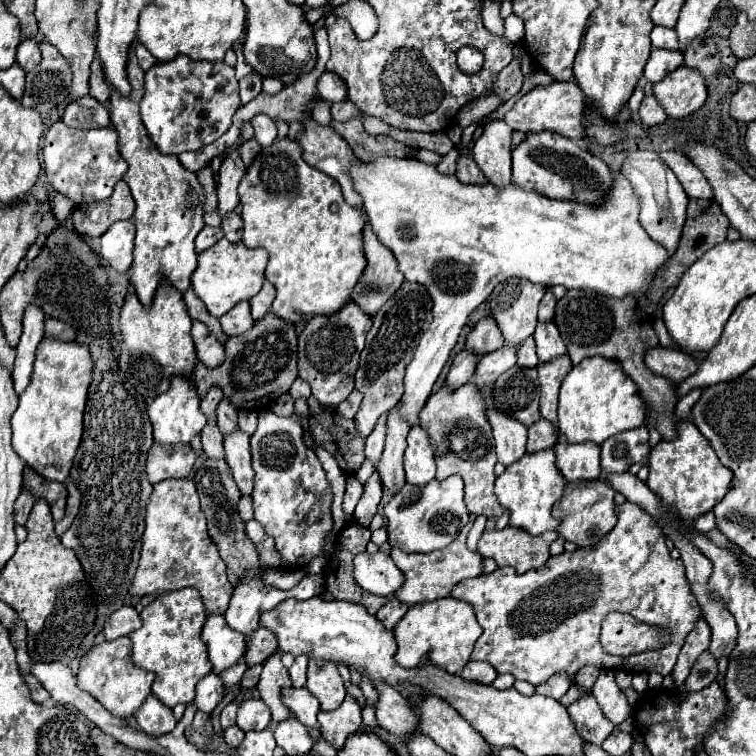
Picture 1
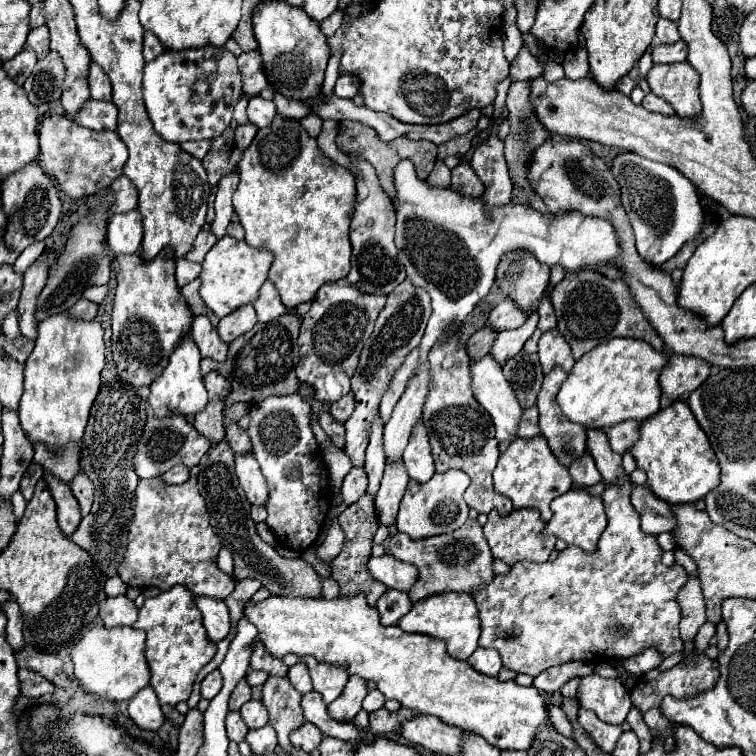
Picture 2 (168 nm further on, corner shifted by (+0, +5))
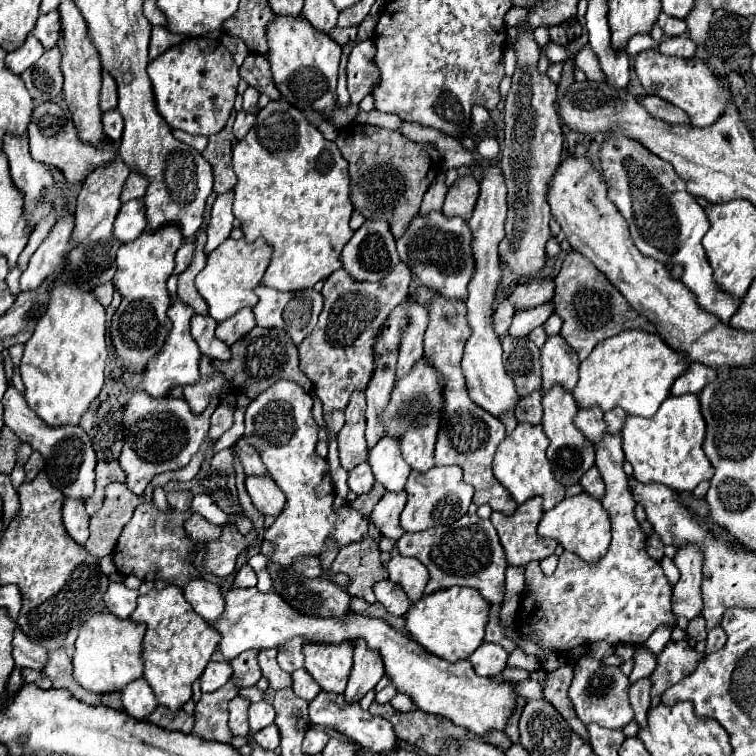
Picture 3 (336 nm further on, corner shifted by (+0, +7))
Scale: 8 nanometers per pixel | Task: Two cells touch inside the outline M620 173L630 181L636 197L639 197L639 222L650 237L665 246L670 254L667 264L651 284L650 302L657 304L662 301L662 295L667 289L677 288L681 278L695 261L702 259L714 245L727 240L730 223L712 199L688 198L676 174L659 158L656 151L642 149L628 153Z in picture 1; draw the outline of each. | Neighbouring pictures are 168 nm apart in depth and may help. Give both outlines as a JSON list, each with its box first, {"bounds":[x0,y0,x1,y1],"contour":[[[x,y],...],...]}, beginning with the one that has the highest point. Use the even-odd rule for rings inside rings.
[{"bounds":[620,149,688,256],"contour":[[[642,149],[626,155],[620,173],[630,181],[640,201],[639,222],[650,237],[665,246],[670,256],[676,253],[685,224],[688,196],[676,174],[658,156],[658,152]]]},{"bounds":[650,198,730,304],"contour":[[[688,198],[686,209],[685,224],[682,227],[682,232],[676,253],[667,260],[662,270],[658,272],[658,278],[654,280],[650,288],[650,302],[657,304],[661,302],[662,295],[669,288],[677,288],[681,278],[689,270],[691,265],[702,259],[707,251],[711,250],[714,245],[720,245],[727,240],[727,231],[730,227],[727,216],[722,213],[722,209],[712,199],[696,199]]]}]

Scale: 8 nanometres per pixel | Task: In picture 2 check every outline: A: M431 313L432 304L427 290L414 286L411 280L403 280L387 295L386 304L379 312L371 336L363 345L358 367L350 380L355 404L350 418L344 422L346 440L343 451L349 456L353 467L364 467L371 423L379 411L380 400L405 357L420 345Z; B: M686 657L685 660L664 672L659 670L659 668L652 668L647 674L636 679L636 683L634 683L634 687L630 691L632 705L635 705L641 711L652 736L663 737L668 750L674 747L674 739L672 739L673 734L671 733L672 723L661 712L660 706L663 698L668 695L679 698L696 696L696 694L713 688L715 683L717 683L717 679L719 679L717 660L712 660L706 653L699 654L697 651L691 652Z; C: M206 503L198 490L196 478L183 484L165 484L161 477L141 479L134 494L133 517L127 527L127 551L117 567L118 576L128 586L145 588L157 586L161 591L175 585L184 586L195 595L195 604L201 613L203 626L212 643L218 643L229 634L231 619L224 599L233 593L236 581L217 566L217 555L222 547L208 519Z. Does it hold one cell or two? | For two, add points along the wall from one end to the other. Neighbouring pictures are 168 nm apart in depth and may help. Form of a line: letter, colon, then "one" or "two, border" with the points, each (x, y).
A: one
B: one
C: two, border (195, 596), (209, 595), (223, 600)

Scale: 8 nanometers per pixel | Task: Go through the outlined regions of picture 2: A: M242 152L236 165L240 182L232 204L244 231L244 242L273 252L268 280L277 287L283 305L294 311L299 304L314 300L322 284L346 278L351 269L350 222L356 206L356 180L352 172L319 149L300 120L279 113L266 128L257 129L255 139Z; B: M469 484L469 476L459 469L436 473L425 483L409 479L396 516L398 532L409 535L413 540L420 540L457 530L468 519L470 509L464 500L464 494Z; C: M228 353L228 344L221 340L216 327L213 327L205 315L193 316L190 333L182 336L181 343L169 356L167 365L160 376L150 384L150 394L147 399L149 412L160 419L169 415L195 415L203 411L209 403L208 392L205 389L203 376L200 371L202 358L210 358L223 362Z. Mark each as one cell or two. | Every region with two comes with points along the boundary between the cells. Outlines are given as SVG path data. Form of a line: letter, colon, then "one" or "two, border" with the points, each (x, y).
A: one
B: one
C: two, border (190, 333), (189, 336), (202, 357)

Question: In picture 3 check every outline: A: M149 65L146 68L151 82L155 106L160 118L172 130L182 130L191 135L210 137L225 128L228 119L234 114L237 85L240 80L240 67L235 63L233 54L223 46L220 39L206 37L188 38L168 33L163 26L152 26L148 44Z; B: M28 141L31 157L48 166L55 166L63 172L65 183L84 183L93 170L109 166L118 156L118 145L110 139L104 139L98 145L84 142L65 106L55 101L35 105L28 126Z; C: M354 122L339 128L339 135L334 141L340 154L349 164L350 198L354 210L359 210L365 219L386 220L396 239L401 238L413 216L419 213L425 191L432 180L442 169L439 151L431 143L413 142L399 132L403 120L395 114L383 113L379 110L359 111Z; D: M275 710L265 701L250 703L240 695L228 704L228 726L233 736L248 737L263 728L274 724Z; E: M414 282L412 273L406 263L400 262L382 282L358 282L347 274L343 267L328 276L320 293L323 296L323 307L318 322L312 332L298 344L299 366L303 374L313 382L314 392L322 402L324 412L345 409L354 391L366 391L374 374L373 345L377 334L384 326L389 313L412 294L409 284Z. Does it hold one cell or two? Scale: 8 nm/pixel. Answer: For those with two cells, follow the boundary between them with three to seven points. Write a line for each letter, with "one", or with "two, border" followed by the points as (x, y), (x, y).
A: two, border (186, 38), (175, 45), (171, 45), (150, 60)
B: one
C: two, border (354, 121), (378, 125), (386, 129), (396, 129), (398, 131)
D: two, border (250, 703), (247, 706), (247, 723), (250, 733)
E: one

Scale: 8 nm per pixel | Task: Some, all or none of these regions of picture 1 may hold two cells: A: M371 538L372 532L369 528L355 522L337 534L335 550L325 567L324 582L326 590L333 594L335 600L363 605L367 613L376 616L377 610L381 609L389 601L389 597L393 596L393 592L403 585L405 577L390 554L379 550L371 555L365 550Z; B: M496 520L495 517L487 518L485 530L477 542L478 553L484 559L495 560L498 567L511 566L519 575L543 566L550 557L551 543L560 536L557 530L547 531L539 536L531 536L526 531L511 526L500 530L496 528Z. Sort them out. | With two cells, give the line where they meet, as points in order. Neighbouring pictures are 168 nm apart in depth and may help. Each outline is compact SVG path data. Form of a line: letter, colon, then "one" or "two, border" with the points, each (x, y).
A: two, border (365, 551), (360, 551), (352, 560), (354, 580), (368, 592), (388, 597)
B: one

